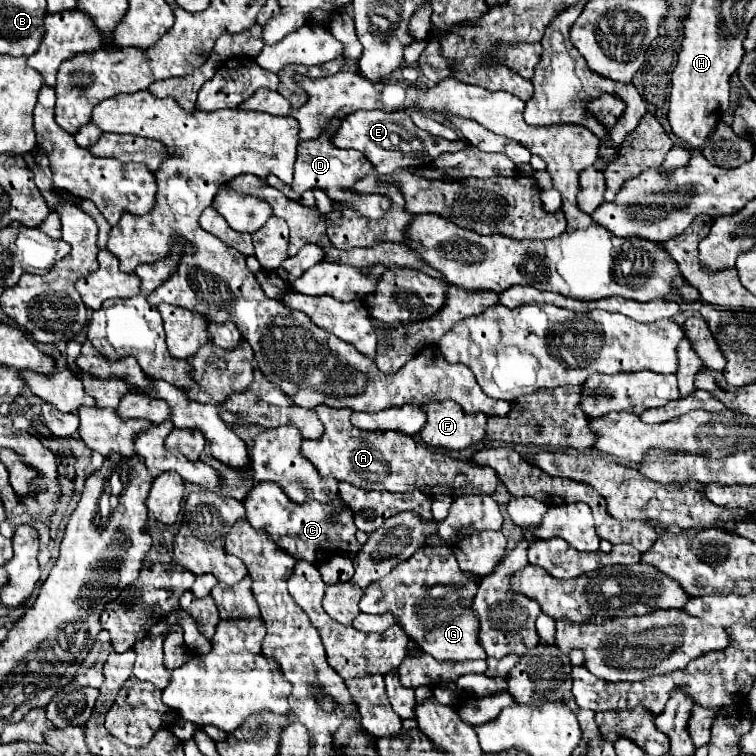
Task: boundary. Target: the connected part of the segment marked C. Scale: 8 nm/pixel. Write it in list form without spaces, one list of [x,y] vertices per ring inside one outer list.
[[[261,482],[251,488],[251,496],[243,500],[247,510],[247,522],[253,528],[263,528],[269,538],[287,554],[297,560],[321,564],[333,554],[355,558],[361,552],[361,544],[355,536],[353,510],[337,496],[327,502],[307,498],[303,504],[287,500],[283,490],[275,482]]]

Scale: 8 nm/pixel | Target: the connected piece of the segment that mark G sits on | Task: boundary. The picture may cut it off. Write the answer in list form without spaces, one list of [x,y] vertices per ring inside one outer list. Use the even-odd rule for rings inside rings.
[[[425,546],[399,563],[383,580],[371,584],[365,590],[359,608],[367,614],[391,612],[399,616],[399,624],[405,634],[413,640],[419,640],[421,650],[431,654],[439,662],[463,662],[479,658],[485,660],[487,654],[483,652],[483,648],[479,648],[479,640],[475,636],[479,624],[475,624],[475,614],[471,612],[471,600],[475,592],[475,582],[471,580],[471,576],[469,582],[465,582],[465,576],[463,572],[459,572],[449,546]],[[421,578],[437,578],[437,584],[433,582],[431,586],[423,588]]]

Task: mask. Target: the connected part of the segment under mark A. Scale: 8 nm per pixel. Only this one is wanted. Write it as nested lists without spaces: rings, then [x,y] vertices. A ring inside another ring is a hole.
[[[319,404],[315,408],[325,432],[319,440],[303,440],[301,452],[317,466],[321,476],[335,476],[359,488],[383,490],[383,492],[411,492],[421,490],[433,494],[487,494],[491,496],[497,488],[497,476],[493,468],[479,468],[469,462],[449,458],[439,450],[431,450],[425,444],[415,442],[411,436],[399,436],[399,432],[369,432],[355,428],[349,422],[353,410],[329,408]]]

